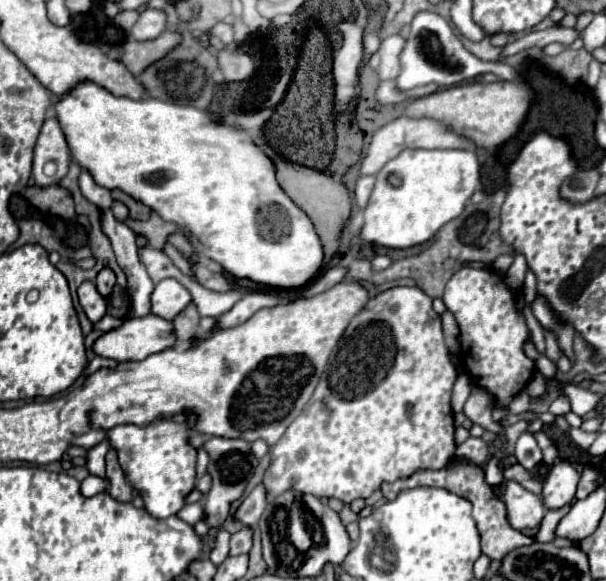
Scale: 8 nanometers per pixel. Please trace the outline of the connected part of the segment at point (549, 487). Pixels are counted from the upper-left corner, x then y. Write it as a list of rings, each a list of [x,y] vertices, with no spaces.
[[[557,462],[543,486],[543,504],[547,508],[563,508],[575,498],[579,482],[579,472],[569,464],[569,462]]]

